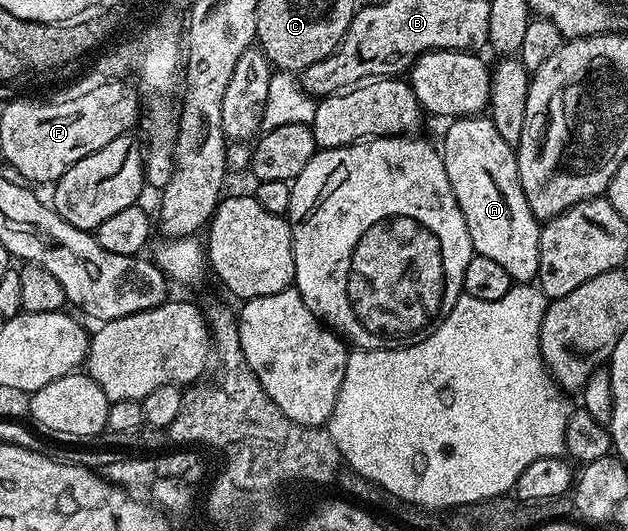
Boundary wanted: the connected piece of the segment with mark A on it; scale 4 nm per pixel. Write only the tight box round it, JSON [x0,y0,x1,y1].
[439,116,542,284]

